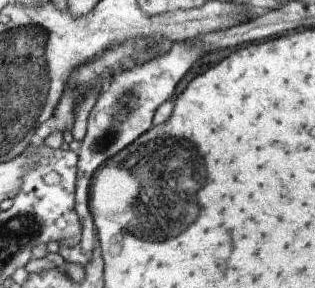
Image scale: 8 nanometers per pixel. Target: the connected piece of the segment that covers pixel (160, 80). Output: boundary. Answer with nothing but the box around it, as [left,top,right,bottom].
[58,40,202,267]

